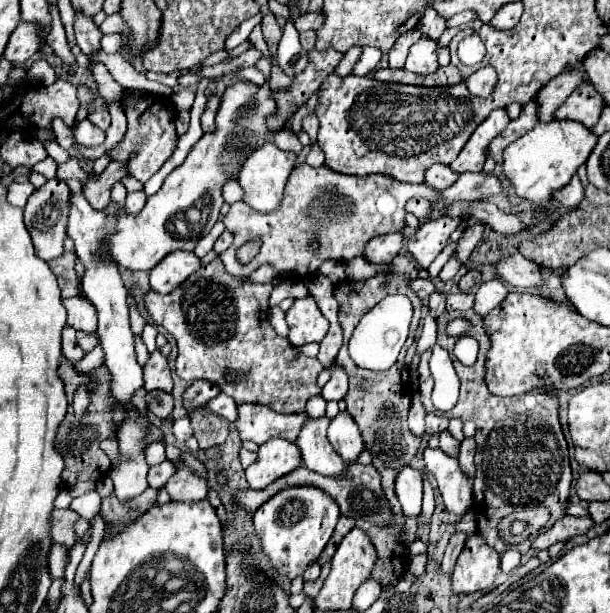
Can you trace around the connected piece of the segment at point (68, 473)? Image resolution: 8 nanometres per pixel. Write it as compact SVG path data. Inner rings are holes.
M93 388L91 404L89 404L87 412L81 418L75 416L73 404L69 400L67 414L65 414L63 422L59 424L59 430L57 430L57 436L55 436L55 448L65 460L65 468L61 472L61 480L63 480L65 486L71 486L71 484L75 484L79 480L97 482L97 480L101 480L101 478L105 478L109 474L111 460L99 448L99 442L105 440L111 434L111 430L123 422L123 412L119 410L119 406L115 406L115 412L107 412L107 406L109 406L107 398L109 396L105 392L95 392L95 388Z

